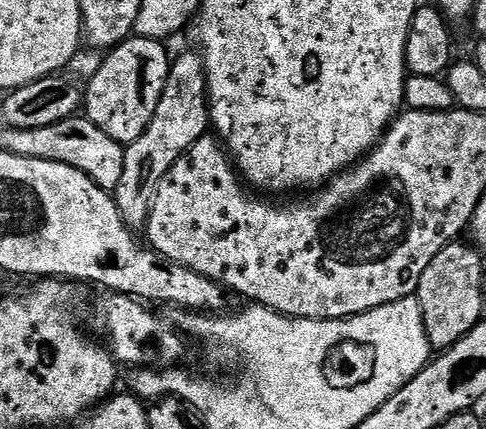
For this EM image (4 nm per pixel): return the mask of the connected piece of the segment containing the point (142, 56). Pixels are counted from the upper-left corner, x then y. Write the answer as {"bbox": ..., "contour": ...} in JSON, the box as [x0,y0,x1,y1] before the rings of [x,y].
{"bbox":[84,37,172,145],"contour":[[[131,37],[119,43],[105,56],[100,71],[96,73],[84,87],[84,115],[96,125],[96,129],[104,129],[112,141],[123,145],[136,141],[144,129],[148,129],[148,121],[152,121],[152,113],[156,113],[156,105],[160,105],[160,93],[164,93],[164,81],[170,72],[172,55],[166,52],[167,44],[156,39],[139,39]]]}

